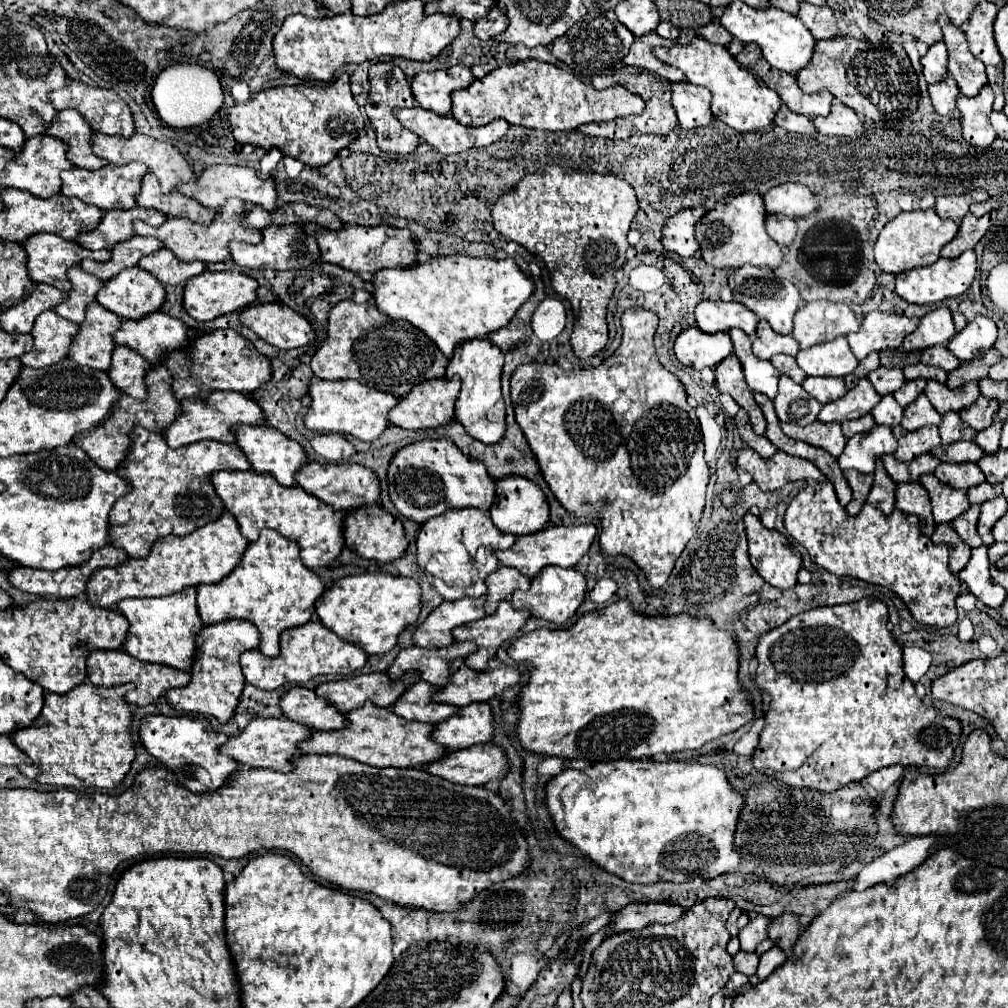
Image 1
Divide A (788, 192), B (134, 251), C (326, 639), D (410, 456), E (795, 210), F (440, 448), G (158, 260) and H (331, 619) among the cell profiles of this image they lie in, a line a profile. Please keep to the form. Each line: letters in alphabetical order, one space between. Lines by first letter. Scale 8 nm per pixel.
A E
B
C
D F
G
H

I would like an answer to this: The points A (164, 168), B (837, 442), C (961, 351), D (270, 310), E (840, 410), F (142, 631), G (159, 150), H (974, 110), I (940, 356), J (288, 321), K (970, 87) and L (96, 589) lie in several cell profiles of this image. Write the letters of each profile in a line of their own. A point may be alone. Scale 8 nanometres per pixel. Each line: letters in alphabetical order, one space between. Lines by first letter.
A G
B
C
D J
E
F
H
I
K
L

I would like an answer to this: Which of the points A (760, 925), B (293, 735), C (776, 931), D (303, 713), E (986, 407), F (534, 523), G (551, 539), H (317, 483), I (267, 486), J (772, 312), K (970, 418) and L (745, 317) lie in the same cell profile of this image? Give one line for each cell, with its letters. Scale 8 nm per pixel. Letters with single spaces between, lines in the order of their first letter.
A
B
C
D
E K
F
G
H
I
J
L

